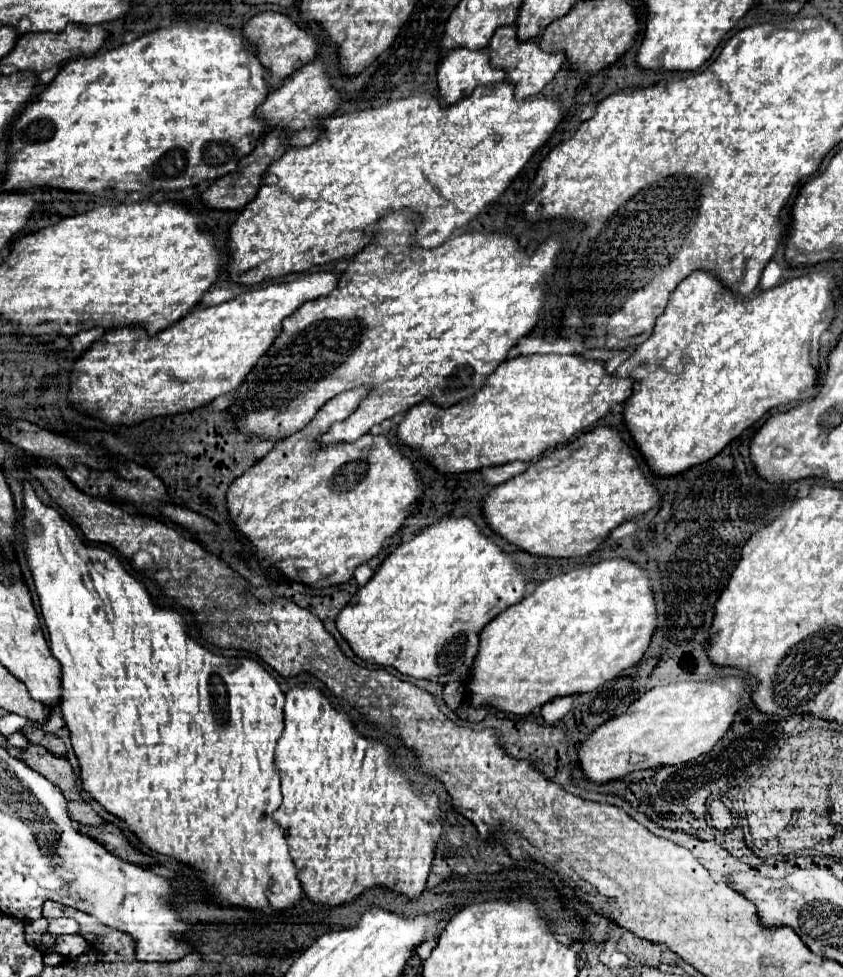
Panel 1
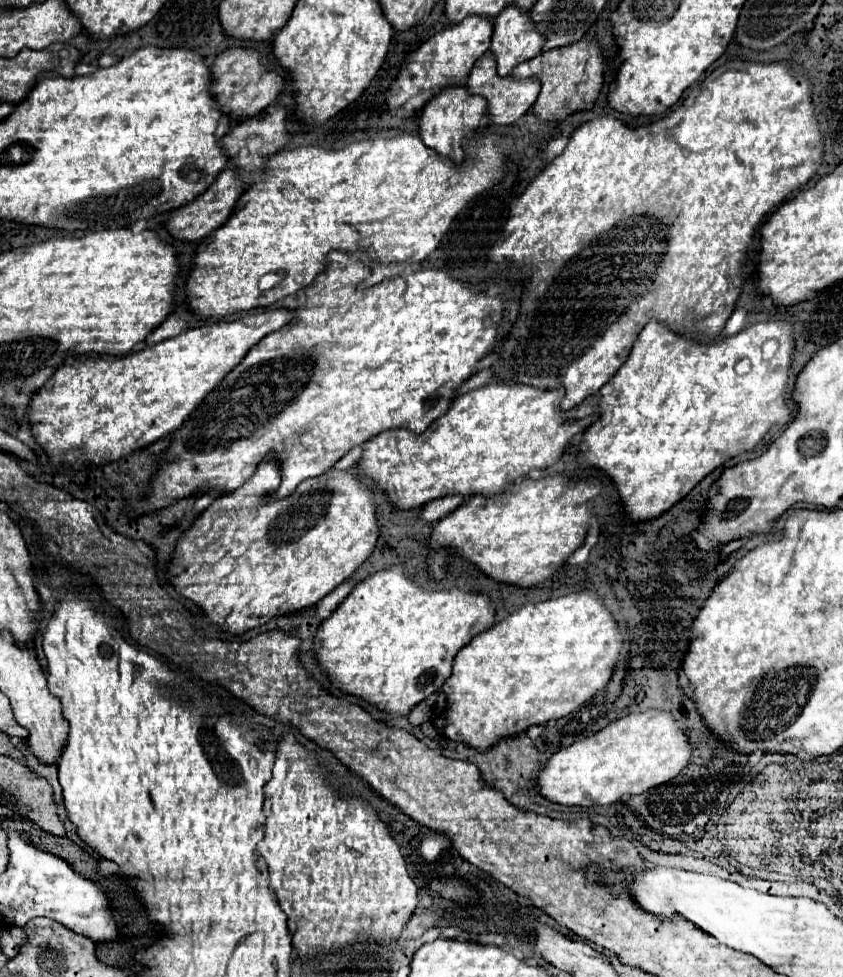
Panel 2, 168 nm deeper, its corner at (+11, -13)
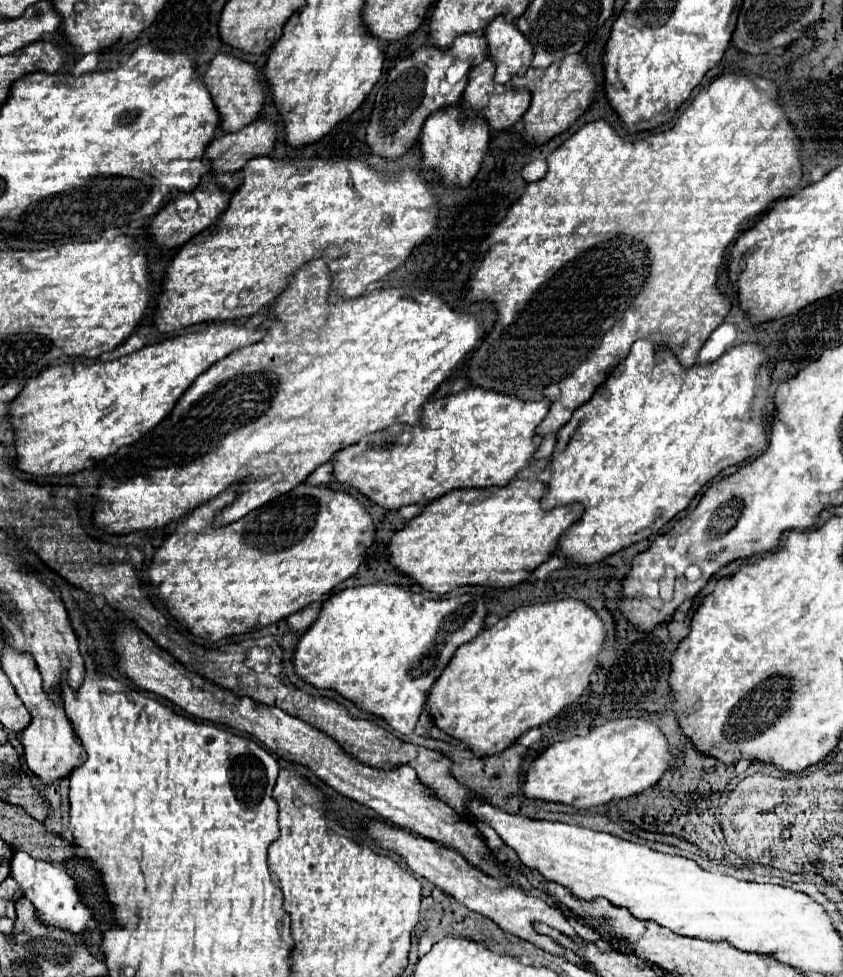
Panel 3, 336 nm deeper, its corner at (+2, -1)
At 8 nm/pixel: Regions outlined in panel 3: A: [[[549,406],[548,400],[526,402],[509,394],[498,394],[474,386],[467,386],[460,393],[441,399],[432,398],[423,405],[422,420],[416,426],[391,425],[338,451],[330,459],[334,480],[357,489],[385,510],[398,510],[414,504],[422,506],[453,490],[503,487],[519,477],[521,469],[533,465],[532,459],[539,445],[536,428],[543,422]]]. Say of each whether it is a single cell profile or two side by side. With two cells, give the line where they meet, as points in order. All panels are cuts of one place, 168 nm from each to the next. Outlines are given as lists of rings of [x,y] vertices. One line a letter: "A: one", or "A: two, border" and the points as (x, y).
A: one

